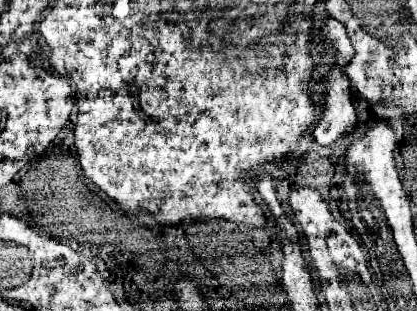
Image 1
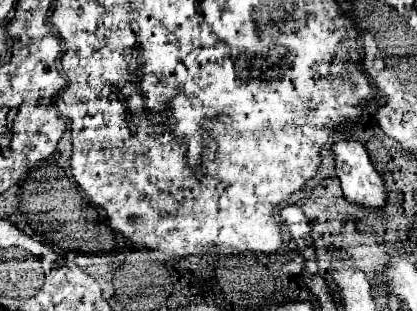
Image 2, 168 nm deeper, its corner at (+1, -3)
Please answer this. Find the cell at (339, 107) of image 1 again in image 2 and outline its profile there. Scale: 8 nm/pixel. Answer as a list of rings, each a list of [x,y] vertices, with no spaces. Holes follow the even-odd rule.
[[[340,140],[334,144],[336,174],[342,182],[344,198],[368,210],[386,206],[386,188],[374,170],[364,146],[356,140]]]

